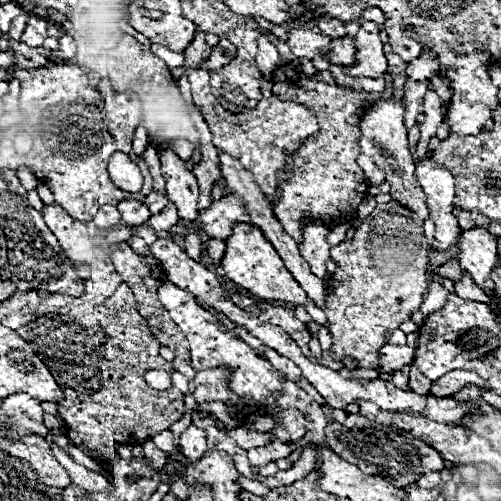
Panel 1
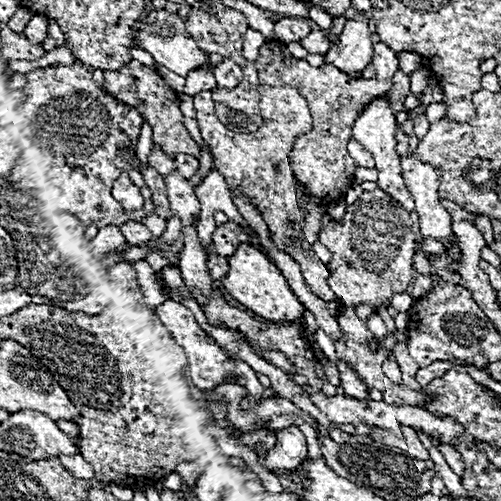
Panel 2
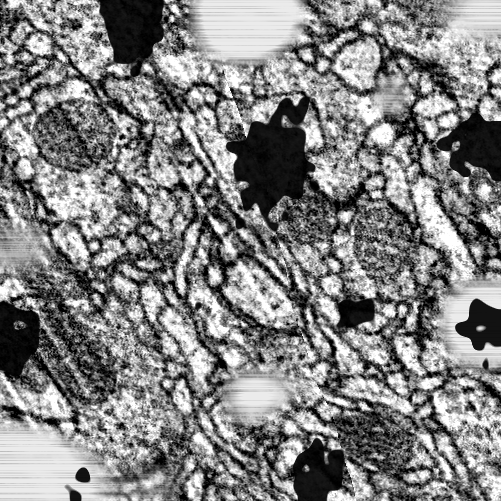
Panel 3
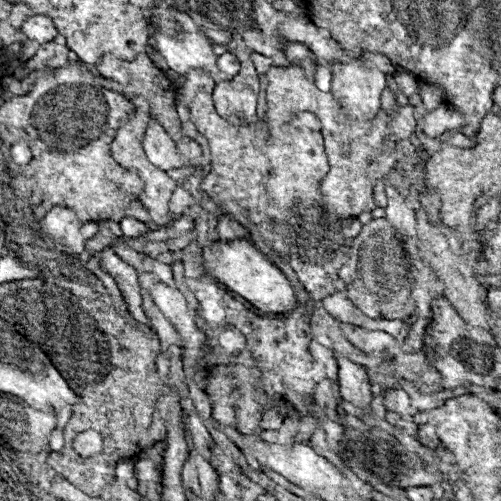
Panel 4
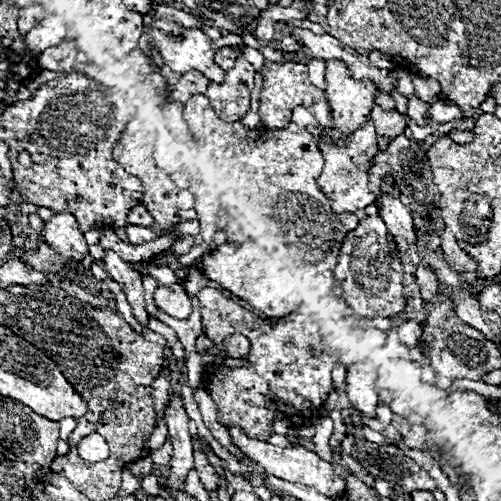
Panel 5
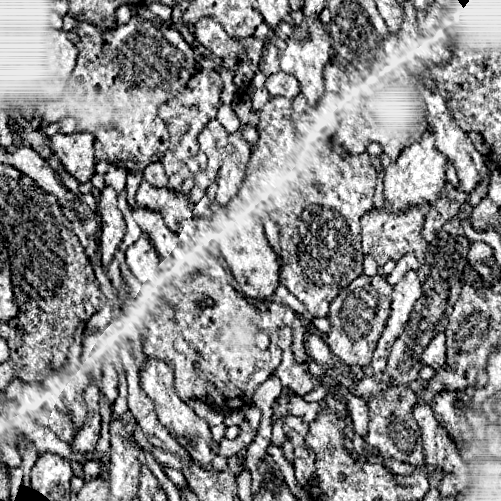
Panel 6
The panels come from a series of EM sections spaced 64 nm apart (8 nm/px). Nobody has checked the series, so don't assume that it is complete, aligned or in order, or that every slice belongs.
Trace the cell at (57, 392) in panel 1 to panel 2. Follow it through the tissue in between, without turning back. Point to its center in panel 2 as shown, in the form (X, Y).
(17, 381)

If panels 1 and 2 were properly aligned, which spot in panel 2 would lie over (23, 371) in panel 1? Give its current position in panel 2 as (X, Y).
(34, 384)

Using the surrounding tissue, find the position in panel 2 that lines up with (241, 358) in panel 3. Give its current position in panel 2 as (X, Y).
(239, 348)

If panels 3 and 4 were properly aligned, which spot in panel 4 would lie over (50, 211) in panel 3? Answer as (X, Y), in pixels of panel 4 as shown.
(46, 193)

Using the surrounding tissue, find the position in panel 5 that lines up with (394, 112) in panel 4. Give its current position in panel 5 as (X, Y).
(389, 107)

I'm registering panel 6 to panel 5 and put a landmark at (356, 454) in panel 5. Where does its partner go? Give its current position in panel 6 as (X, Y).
(249, 455)

